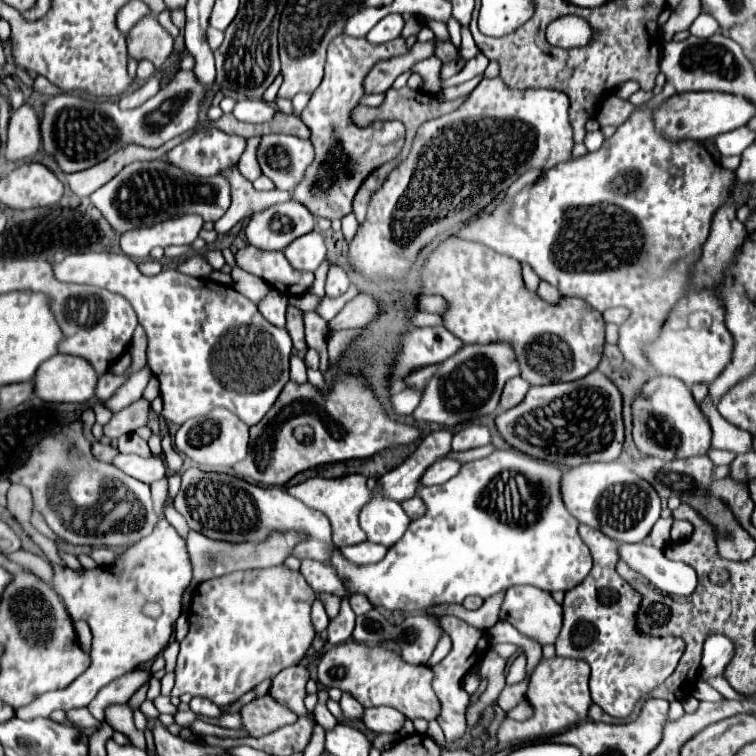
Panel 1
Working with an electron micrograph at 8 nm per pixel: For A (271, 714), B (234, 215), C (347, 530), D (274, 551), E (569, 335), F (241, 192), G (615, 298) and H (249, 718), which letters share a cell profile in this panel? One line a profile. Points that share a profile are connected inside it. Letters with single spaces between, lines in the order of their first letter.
A H
B F
C
D
E
G

